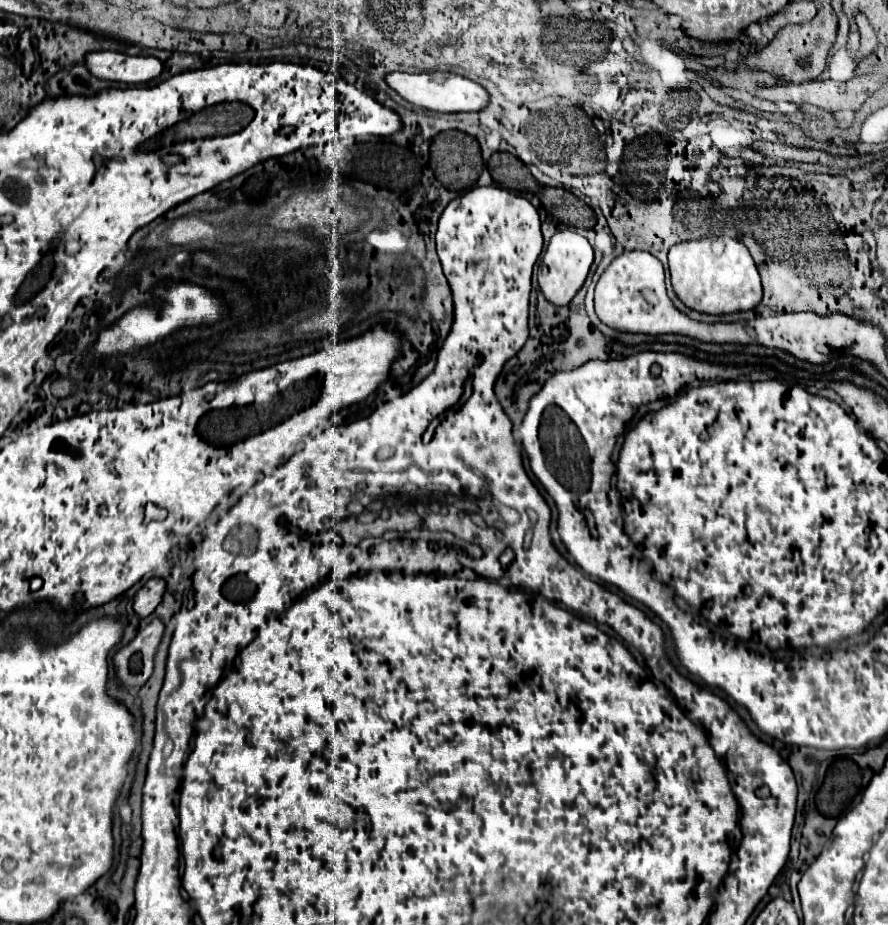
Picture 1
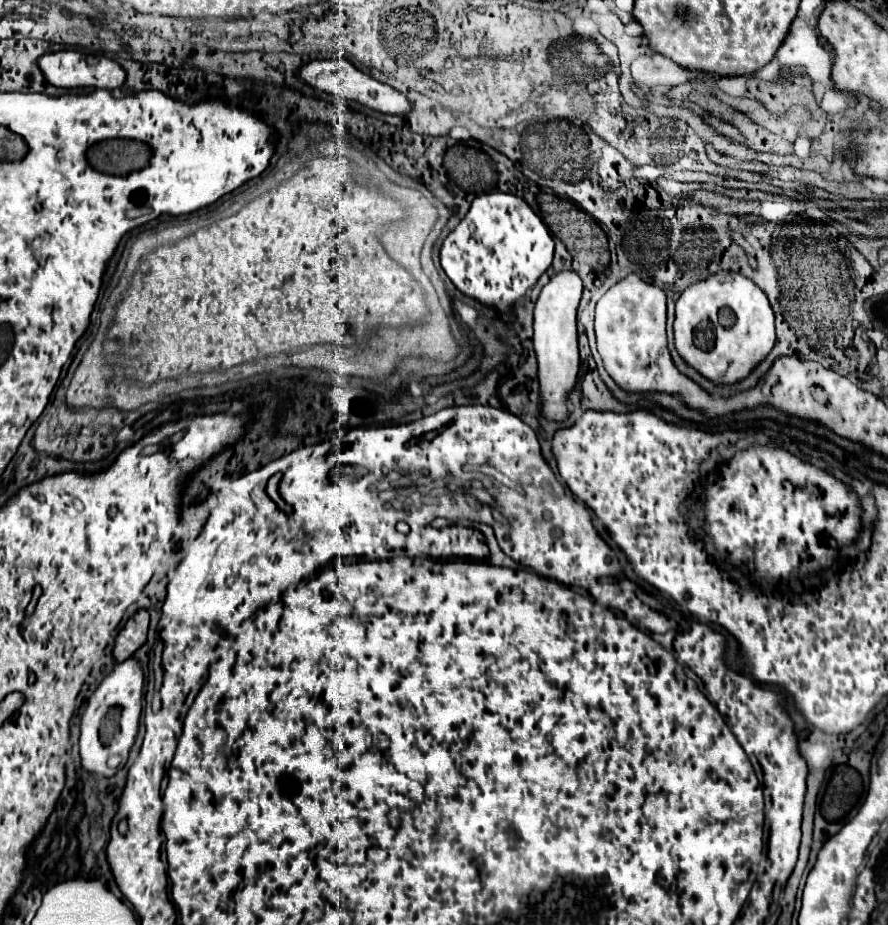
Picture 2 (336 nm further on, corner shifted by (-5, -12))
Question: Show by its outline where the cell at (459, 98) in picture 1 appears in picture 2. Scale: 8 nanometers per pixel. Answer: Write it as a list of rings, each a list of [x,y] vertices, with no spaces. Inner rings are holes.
[[[345,58],[313,60],[313,62],[309,62],[307,66],[303,66],[303,68],[299,70],[299,76],[301,76],[309,86],[313,86],[313,88],[317,88],[317,90],[335,94],[335,96],[339,96],[339,98],[343,98],[343,100],[355,100],[355,102],[359,102],[359,104],[363,104],[363,106],[367,106],[367,108],[379,110],[379,112],[383,112],[383,114],[409,114],[409,112],[411,112],[411,106],[413,106],[411,100],[409,100],[403,92],[399,92],[399,90],[395,90],[395,88],[391,88],[391,86],[387,86],[387,84],[375,80],[373,76],[369,76],[369,74],[357,70],[357,68],[355,68],[351,62],[347,62]]]

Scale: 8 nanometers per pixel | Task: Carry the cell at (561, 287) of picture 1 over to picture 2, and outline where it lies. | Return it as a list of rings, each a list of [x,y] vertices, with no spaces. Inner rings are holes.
[[[575,270],[557,272],[549,284],[543,286],[535,302],[535,354],[539,362],[539,382],[541,382],[541,400],[543,414],[551,420],[563,420],[569,410],[565,406],[567,394],[575,386],[579,372],[579,348],[577,348],[577,326],[575,314],[583,294],[583,280]]]

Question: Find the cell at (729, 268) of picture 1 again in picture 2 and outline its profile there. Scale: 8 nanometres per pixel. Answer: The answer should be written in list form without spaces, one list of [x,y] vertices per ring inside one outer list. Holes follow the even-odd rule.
[[[719,270],[681,292],[675,310],[675,348],[685,362],[697,368],[705,378],[719,384],[733,384],[745,378],[771,352],[775,344],[773,322],[771,304],[753,280]],[[723,306],[731,308],[737,316],[729,328],[721,326],[717,318]]]

